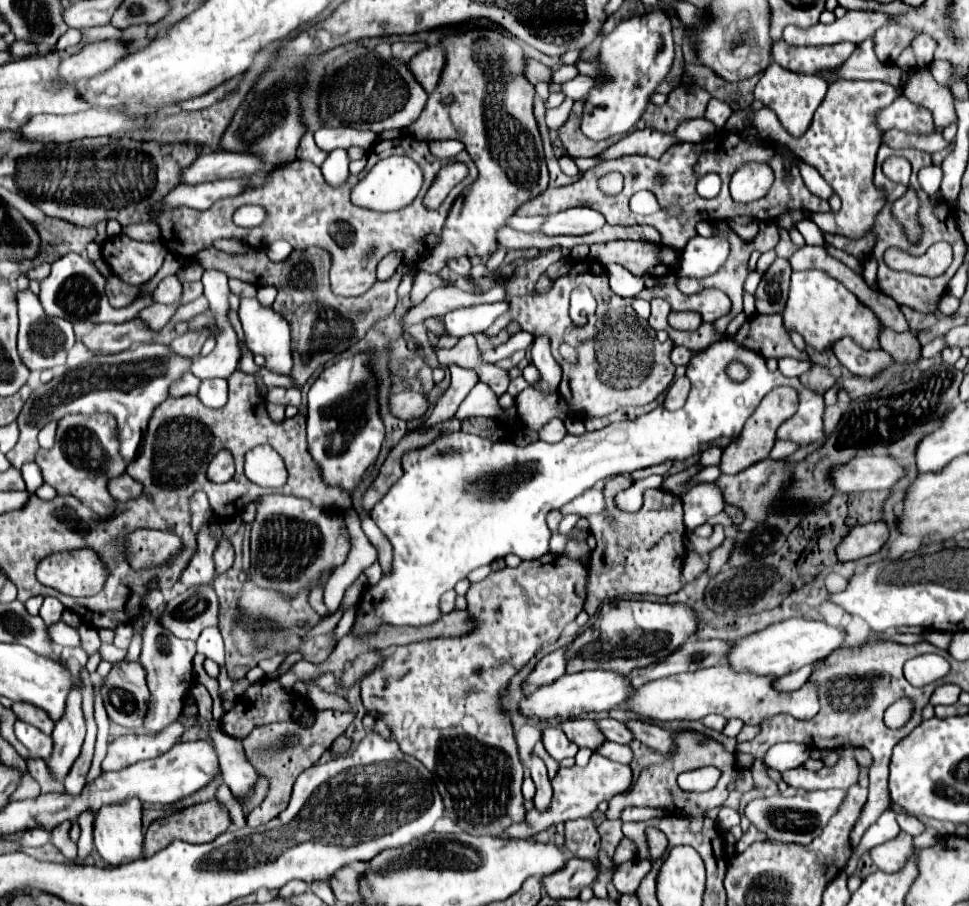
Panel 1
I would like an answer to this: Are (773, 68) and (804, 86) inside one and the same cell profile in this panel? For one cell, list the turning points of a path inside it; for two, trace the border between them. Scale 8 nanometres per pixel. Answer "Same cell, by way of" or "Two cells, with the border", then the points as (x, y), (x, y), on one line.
Same cell, by way of (784, 82)

